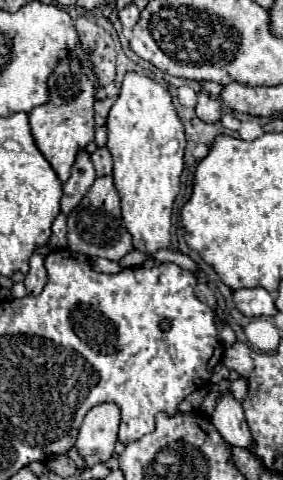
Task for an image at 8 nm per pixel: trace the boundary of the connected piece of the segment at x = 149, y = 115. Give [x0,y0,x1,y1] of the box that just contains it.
[106,72,186,254]

